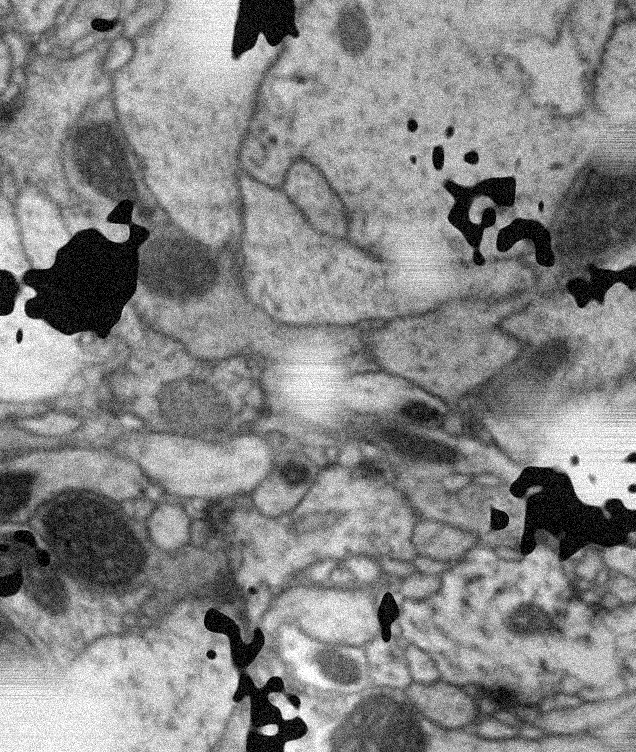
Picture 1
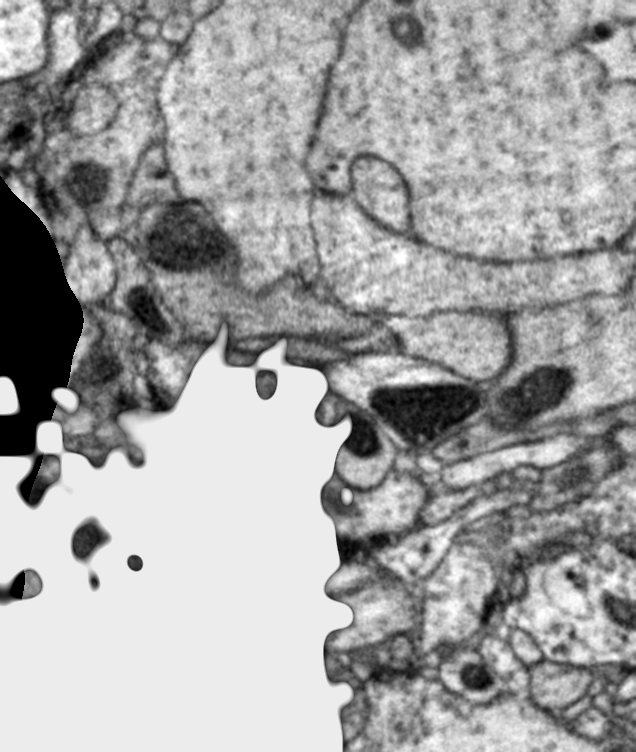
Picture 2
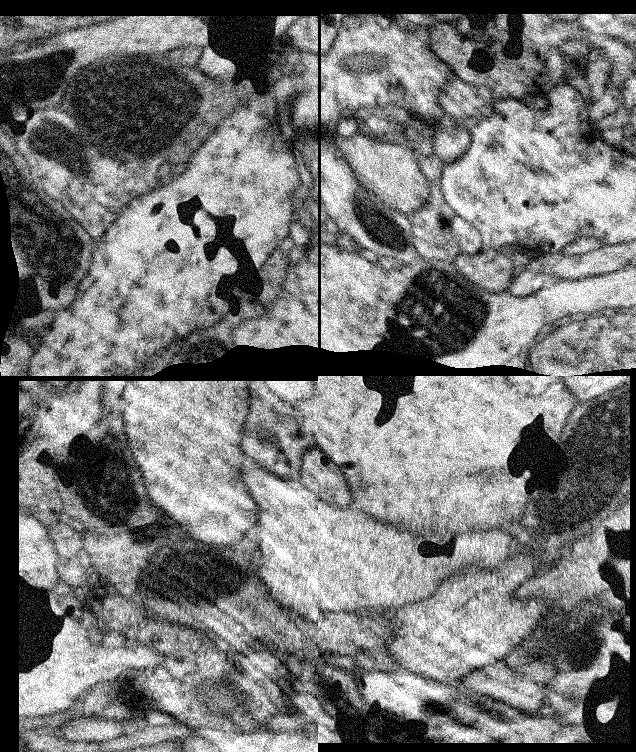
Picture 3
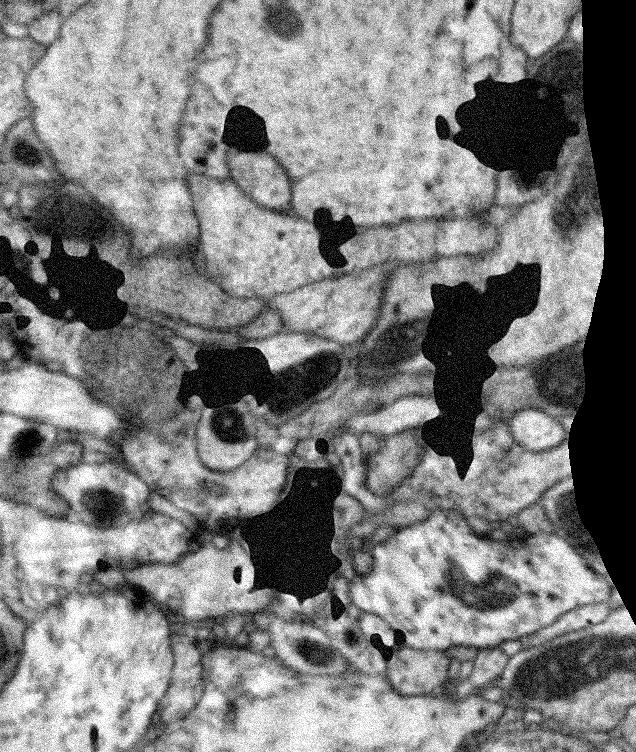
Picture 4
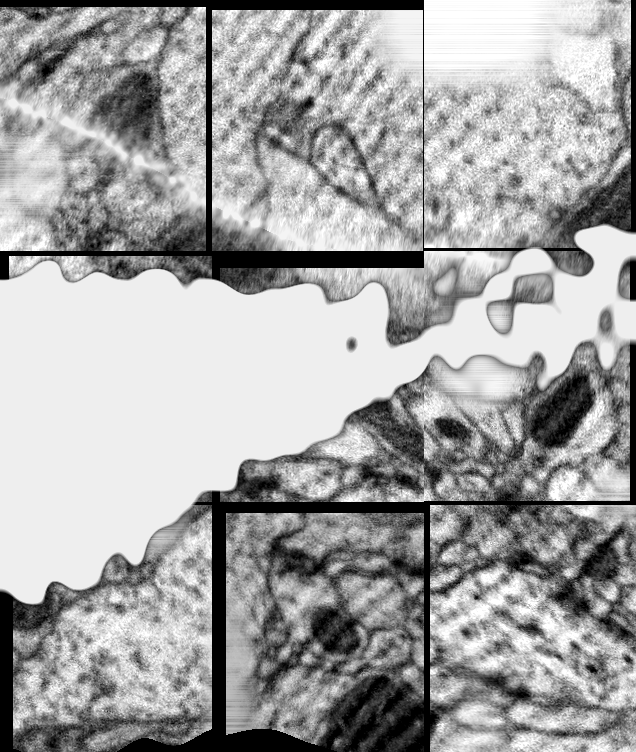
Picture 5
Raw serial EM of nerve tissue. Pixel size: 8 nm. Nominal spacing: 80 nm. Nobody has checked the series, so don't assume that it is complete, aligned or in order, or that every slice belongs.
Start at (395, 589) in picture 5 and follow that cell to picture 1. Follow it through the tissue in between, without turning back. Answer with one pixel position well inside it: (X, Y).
(349, 616)

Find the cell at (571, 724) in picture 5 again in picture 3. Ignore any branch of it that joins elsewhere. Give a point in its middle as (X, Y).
(609, 259)

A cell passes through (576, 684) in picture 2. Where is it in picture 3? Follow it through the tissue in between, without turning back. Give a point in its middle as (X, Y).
(493, 272)

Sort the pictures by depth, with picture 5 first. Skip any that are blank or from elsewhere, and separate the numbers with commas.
5, 3, 1, 4, 2

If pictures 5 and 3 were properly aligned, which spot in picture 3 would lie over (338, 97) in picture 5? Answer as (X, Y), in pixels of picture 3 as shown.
(316, 415)

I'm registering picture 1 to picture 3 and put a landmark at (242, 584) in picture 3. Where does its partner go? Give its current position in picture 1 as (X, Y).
(221, 284)

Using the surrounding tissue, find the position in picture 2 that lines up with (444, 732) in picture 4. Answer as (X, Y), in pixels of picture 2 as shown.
(582, 748)

